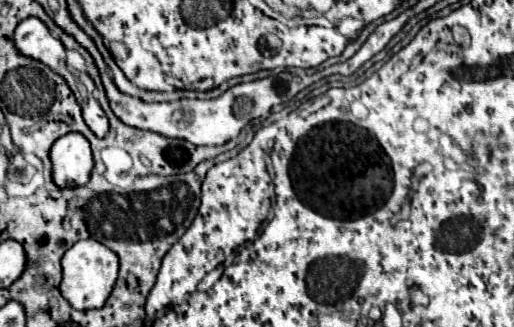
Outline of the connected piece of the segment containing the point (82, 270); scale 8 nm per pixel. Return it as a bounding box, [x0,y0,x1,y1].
[60,240,118,310]

